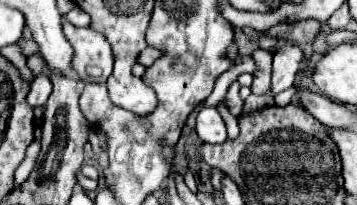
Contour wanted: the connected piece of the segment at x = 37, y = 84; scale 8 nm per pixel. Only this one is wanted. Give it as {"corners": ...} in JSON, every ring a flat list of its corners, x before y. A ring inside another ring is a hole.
{"corners":[[41,73,31,83,31,91,27,95,27,103,31,107,45,107,49,95,51,95,51,81,49,81,49,77,45,73]]}

